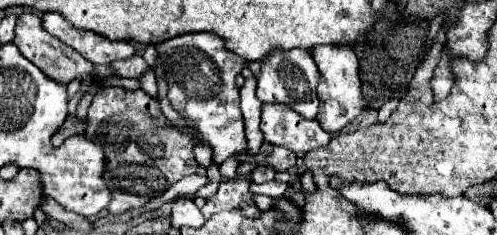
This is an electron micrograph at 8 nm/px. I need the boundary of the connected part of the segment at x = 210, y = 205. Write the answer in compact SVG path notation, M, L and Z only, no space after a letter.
M245 177L221 181L219 191L207 199L207 203L201 211L209 219L213 213L219 213L225 209L235 209L235 207L241 207L247 217L253 217L259 213L259 209L253 203L253 193L249 191L249 181Z

